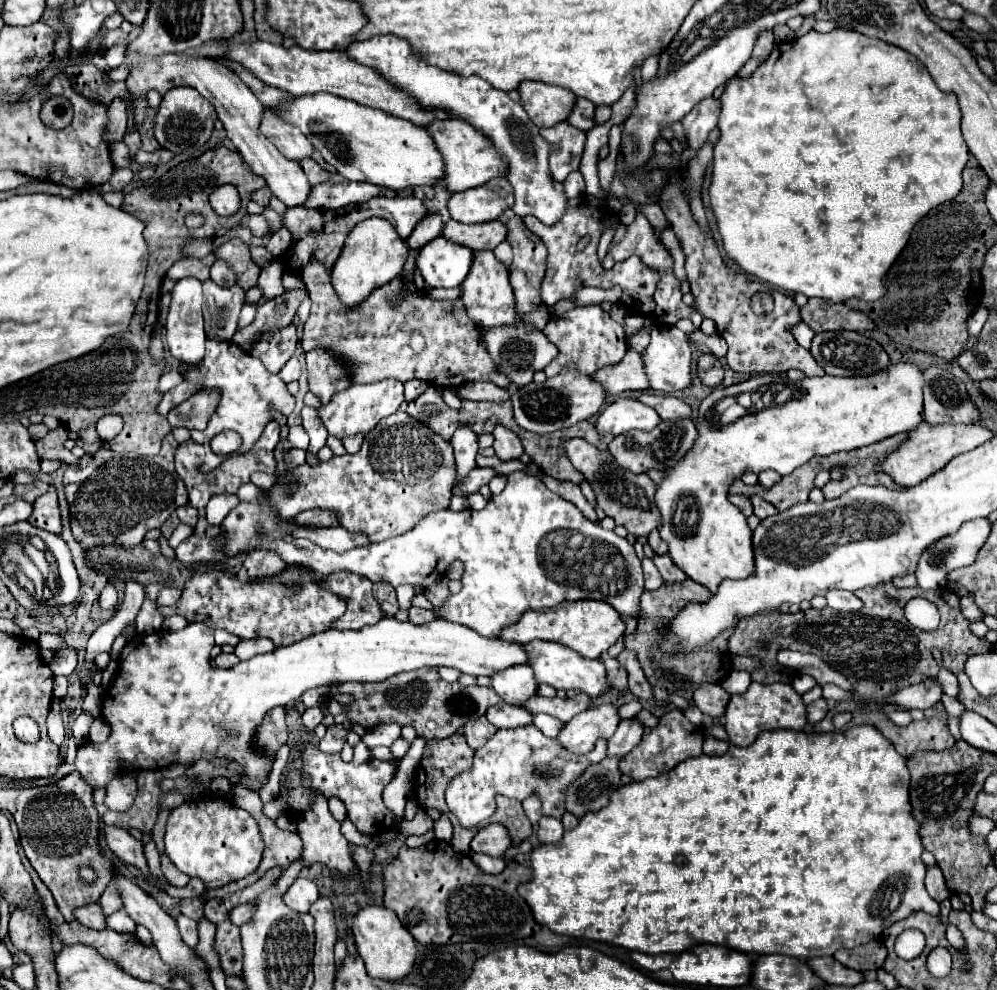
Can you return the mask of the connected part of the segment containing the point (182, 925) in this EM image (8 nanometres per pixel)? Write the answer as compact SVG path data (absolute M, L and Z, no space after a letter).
M178 916L178 928L180 928L180 936L186 942L186 946L196 948L198 944L198 930L196 930L196 922L186 918L186 916Z

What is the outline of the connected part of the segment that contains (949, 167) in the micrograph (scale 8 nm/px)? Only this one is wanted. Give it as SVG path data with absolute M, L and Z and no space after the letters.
M836 28L828 34L810 30L794 42L778 44L772 50L770 58L750 78L732 78L720 100L722 114L718 126L722 130L722 136L714 148L710 202L718 222L718 230L722 234L724 250L732 260L740 264L746 274L752 274L758 280L778 286L782 290L802 292L808 298L822 298L832 304L846 302L850 298L860 298L868 302L882 298L882 294L886 294L886 270L890 270L894 258L898 258L898 254L904 250L912 228L930 212L930 208L938 206L940 202L954 200L962 190L962 170L970 160L970 152L960 132L956 94L942 92L930 78L926 67L906 50L878 38L842 28Z

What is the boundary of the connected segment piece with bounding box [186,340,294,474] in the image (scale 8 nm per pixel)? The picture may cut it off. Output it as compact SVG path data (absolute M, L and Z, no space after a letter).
M208 340L206 342L206 356L200 364L192 366L190 372L186 374L188 382L202 382L204 386L216 386L222 390L222 400L218 410L214 412L212 420L208 422L208 428L204 430L206 442L206 462L200 466L200 470L206 474L220 466L226 456L218 456L210 450L210 440L220 434L222 430L234 430L242 436L242 448L240 454L246 454L252 450L254 442L260 438L264 426L272 420L270 416L270 404L274 404L280 412L290 414L294 410L294 396L286 390L286 384L278 378L278 374L268 372L262 362L242 348L238 348L232 342L218 342L218 340Z

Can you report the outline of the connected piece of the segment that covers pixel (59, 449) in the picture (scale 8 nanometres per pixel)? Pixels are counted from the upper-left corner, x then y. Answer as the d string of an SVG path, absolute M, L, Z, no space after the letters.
M58 426L56 430L50 430L42 440L36 442L38 456L42 460L62 460L66 464L76 465L78 458L70 450L64 450L66 440L68 440L68 430L64 426Z

